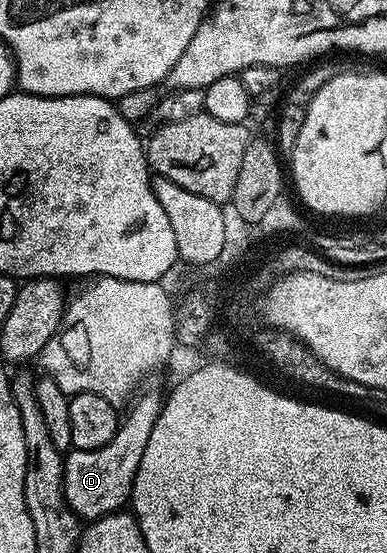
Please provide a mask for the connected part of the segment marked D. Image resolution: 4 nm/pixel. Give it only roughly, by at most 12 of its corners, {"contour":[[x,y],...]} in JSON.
{"contour":[[164,394],[130,402],[109,443],[72,448],[63,489],[84,522],[131,500]]}

